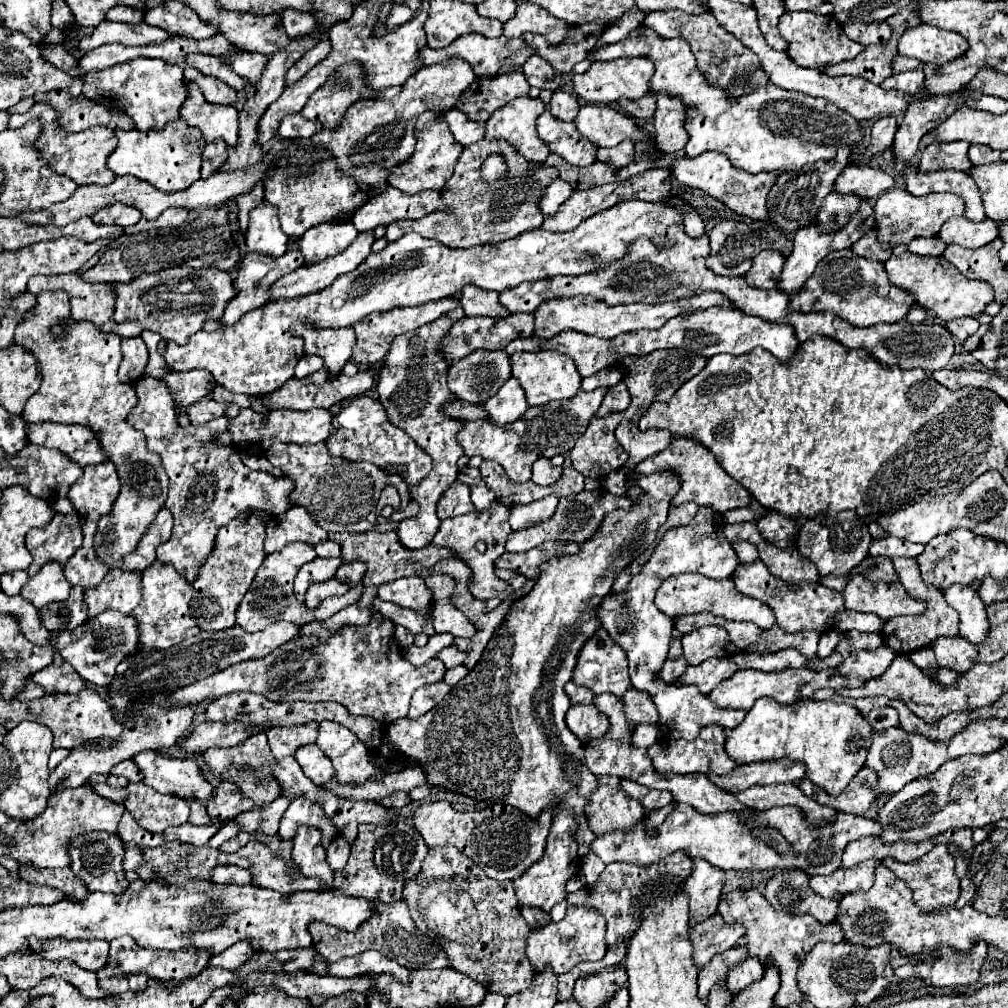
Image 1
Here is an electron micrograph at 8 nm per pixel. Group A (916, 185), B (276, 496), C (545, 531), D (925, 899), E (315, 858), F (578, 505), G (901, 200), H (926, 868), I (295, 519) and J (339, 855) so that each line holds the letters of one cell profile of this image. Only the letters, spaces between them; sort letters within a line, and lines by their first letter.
A
B
C F
D H
E
G
I
J

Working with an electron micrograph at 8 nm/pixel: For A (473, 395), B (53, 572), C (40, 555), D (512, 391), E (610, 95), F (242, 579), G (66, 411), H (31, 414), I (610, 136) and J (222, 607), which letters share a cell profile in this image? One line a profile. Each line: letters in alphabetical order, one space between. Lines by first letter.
A
B
C
D
E
F J
G H
I

